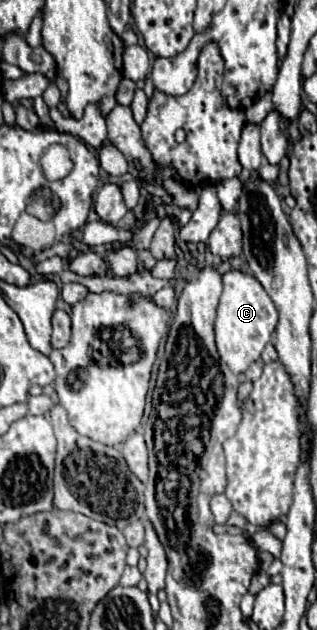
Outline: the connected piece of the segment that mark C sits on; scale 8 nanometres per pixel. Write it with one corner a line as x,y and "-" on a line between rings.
232,270
222,276
224,290
218,304
218,316
214,322
216,332
216,346
220,352
222,362
234,372
242,374
254,360
260,358
264,346
270,342
270,336
278,324
278,312
274,302
262,288
262,284
240,270

